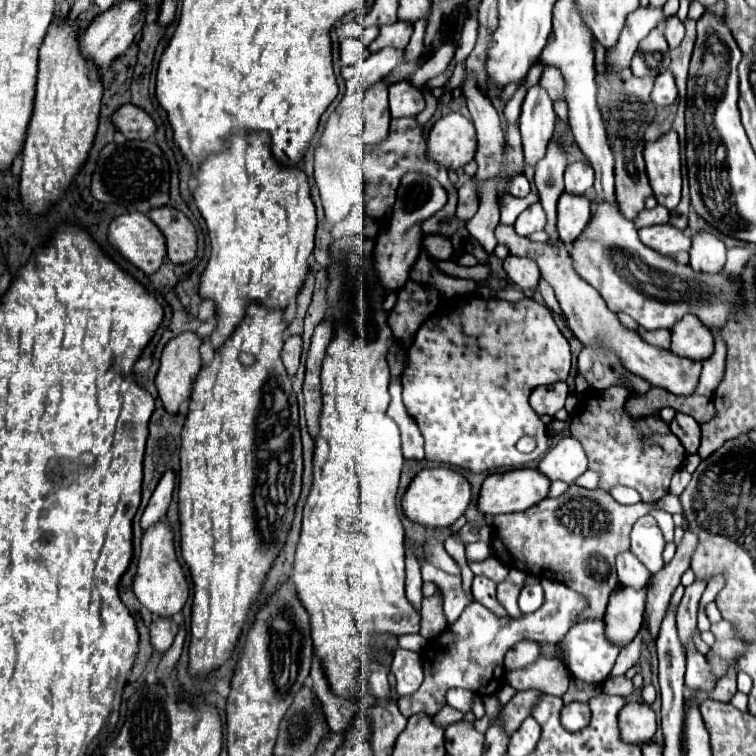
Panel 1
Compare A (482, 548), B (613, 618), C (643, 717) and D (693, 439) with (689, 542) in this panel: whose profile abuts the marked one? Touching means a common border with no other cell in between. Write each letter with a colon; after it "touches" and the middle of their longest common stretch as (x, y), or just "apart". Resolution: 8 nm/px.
A: apart
B: touches (644, 607)
C: apart
D: apart

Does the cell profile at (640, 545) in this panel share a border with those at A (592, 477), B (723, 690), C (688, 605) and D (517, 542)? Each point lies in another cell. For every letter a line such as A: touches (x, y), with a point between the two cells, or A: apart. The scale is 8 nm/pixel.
A: apart
B: apart
C: apart
D: touches (632, 526)

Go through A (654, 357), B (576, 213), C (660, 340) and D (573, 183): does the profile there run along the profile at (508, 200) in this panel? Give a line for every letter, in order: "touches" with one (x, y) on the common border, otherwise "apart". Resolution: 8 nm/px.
A: touches (505, 224)
B: apart
C: apart
D: apart

